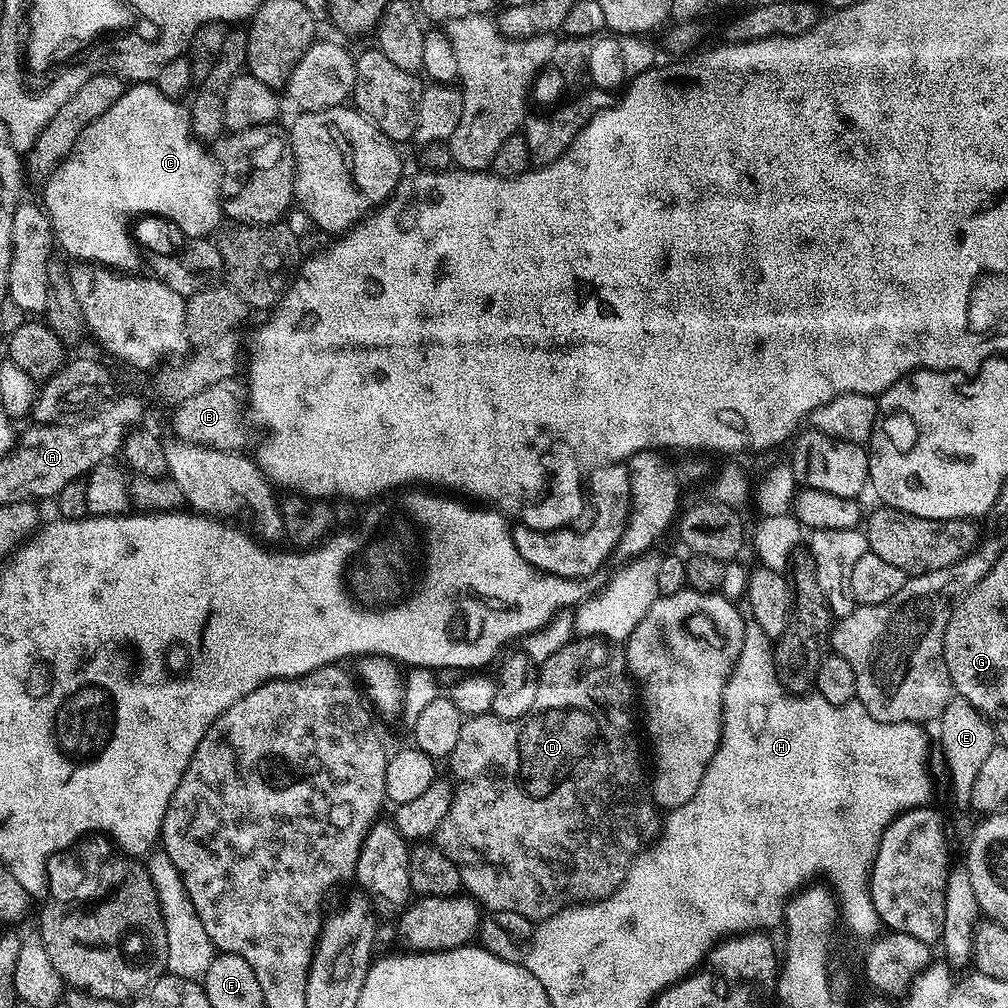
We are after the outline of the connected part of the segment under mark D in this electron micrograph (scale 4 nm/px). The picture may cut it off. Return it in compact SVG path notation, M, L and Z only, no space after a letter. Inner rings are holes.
M580 636L562 646L556 653L546 658L538 668L538 695L534 697L534 706L522 718L507 720L491 714L465 719L462 734L458 734L458 746L454 746L452 755L446 764L452 767L451 779L455 781L450 808L438 826L434 837L437 848L454 862L460 871L463 891L471 896L481 909L488 912L513 912L522 914L522 918L539 922L558 914L571 903L580 902L584 896L601 896L616 884L627 868L628 856L635 852L642 830L649 825L650 806L646 764L640 761L640 740L636 737L638 716L632 713L634 700L634 681L628 675L628 663L623 647L619 643L609 642L598 636Z

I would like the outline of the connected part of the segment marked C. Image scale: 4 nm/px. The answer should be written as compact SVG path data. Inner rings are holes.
M136 82L125 87L122 98L118 98L118 102L114 102L114 106L106 110L106 114L94 118L94 122L90 122L90 126L82 130L78 142L74 142L72 149L43 181L42 207L52 223L59 251L61 248L66 255L73 256L73 261L76 262L95 262L128 270L136 260L130 224L128 228L131 216L158 216L165 221L173 220L186 235L196 236L192 238L211 237L211 232L215 233L221 227L222 169L217 157L204 152L205 145L193 136L189 109L182 105L183 103L162 94L155 83Z

